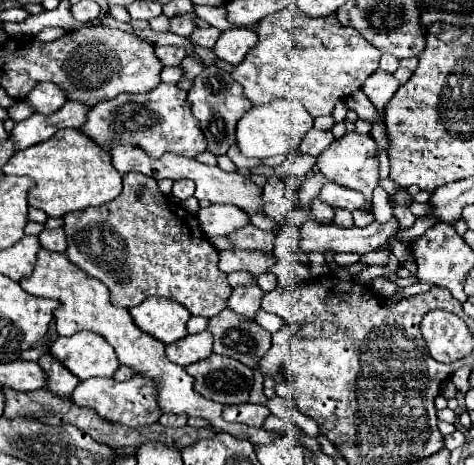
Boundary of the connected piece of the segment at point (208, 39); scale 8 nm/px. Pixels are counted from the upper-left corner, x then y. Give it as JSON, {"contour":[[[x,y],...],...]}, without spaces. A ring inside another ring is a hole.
{"contour":[[[209,27],[209,29],[197,29],[189,39],[193,45],[199,45],[199,47],[207,47],[207,49],[213,49],[215,41],[219,39],[221,31],[215,29],[215,27]]]}

